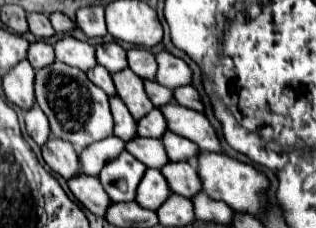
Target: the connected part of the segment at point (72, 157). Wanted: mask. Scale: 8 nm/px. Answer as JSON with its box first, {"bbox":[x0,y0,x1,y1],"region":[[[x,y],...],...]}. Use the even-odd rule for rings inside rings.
{"bbox":[41,137,79,179],"region":[[[49,137],[47,145],[41,147],[41,153],[43,153],[45,163],[55,173],[59,173],[63,179],[73,177],[79,171],[77,153],[75,153],[75,149],[67,141],[61,141],[57,137]]]}

